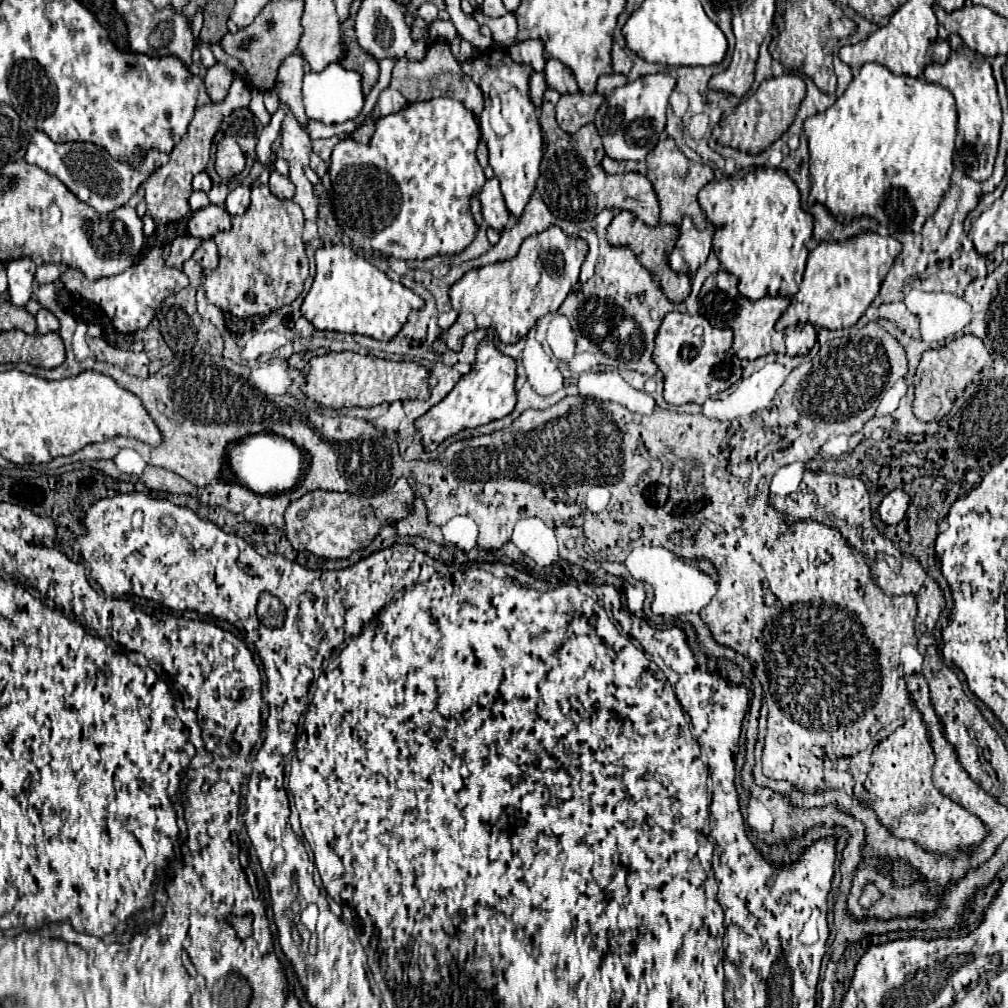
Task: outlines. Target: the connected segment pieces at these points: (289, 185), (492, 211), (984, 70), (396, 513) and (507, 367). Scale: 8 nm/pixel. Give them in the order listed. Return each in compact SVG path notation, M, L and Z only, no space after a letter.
M271 170L271 176L269 176L269 190L271 190L271 194L275 194L277 198L293 198L293 194L295 194L293 182L289 182L289 178L281 176L281 174L275 172L275 170Z
M491 178L483 184L483 188L479 192L479 200L481 200L483 218L489 224L489 228L501 232L509 220L509 212L505 208L505 200L503 200L503 194L499 190L497 178Z
M957 34L949 38L951 56L945 64L931 64L925 68L925 80L947 88L957 104L959 126L957 126L957 144L953 154L953 166L965 172L969 178L977 182L985 182L995 164L999 130L1001 130L1001 106L997 96L997 86L993 78L993 70L989 60L983 54L969 50Z
M399 478L393 488L373 498L331 490L311 490L287 506L283 514L285 534L295 550L307 550L321 558L349 558L355 550L369 546L383 526L409 516L413 498L413 490L405 478Z
M485 336L481 342L477 346L471 372L461 376L459 382L453 386L453 390L439 404L435 404L429 412L425 412L421 418L415 420L415 428L421 432L421 442L423 442L425 452L435 450L445 438L465 428L477 428L491 420L499 420L513 410L515 406L515 360L501 354L495 348L493 336Z

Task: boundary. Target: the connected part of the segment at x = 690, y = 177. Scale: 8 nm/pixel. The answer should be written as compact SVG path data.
M665 138L661 140L649 154L647 154L647 180L653 184L659 204L661 204L661 224L673 224L679 226L683 216L691 216L693 224L697 230L703 230L707 226L707 218L697 202L697 192L713 180L713 170L707 164L699 164L693 162L689 158L685 158L685 154L681 154L681 150L677 148L673 138Z

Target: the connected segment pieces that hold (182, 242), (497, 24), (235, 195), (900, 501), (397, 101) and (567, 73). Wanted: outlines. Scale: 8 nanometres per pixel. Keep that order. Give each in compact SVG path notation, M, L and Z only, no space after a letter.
M179 236L173 240L171 244L171 254L169 254L169 266L175 266L175 268L181 268L185 260L191 258L191 254L197 250L197 246L201 244L199 238L193 238L193 236Z
M508 12L500 18L489 18L483 14L475 16L479 20L479 25L487 25L492 33L492 38L505 47L515 44L515 37L518 32L517 21L512 12Z
M237 186L225 200L225 208L231 216L241 216L247 212L249 208L249 194L251 188L249 186Z
M893 490L887 494L879 506L879 516L887 526L895 526L903 520L909 506L909 496L903 490Z
M387 88L381 92L379 100L377 100L377 106L375 106L375 112L371 112L369 116L371 118L379 118L379 116L387 116L387 114L393 114L393 112L399 112L401 108L407 106L407 100L393 88Z
M553 58L547 60L545 78L547 78L547 86L551 90L557 90L559 94L577 94L579 92L571 70L565 64L561 64L559 60L553 60Z

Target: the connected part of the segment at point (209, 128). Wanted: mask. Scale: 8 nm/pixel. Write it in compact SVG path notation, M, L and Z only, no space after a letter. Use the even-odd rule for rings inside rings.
M237 78L237 80L233 80L231 92L227 94L227 98L223 102L201 106L195 110L195 116L189 124L187 134L181 138L181 142L173 148L173 152L169 156L169 164L165 164L161 170L153 172L149 176L149 180L143 184L145 200L147 200L147 214L151 214L155 222L175 222L175 220L181 220L183 216L187 216L189 196L193 192L191 180L195 174L205 170L205 166L209 162L209 152L211 152L211 142L213 142L215 132L219 130L225 116L229 116L237 108L247 108L249 100L251 100L249 86Z

